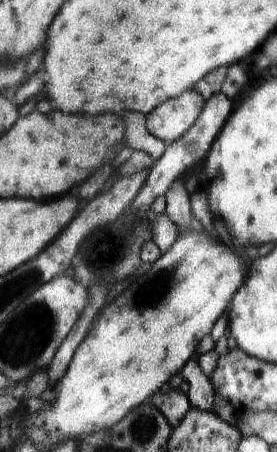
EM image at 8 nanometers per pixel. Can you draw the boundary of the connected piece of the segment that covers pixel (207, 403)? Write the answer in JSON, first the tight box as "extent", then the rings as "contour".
{"extent":[180,359,215,411],"contour":[[[190,359],[180,373],[183,375],[184,381],[189,384],[187,396],[191,407],[196,407],[200,411],[213,411],[215,389],[210,378],[206,377],[202,373],[202,369],[198,367],[197,359]]]}

